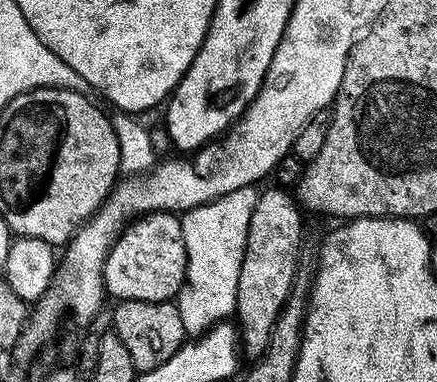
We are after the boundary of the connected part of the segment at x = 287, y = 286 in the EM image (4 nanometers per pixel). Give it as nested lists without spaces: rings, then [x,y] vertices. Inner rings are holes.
[[[270,188],[267,192],[264,190],[258,192],[258,201],[255,204],[255,208],[251,212],[251,220],[248,222],[247,234],[246,234],[246,249],[243,251],[243,262],[240,266],[239,276],[239,288],[236,290],[236,319],[238,318],[240,325],[240,344],[250,358],[258,358],[265,353],[266,349],[270,347],[270,335],[274,333],[274,325],[278,323],[279,316],[282,315],[282,309],[286,307],[286,300],[290,297],[290,291],[294,288],[294,281],[299,275],[300,269],[298,269],[298,243],[302,240],[302,216],[299,205],[296,203],[295,197],[290,196],[286,192],[277,192],[276,189]]]

